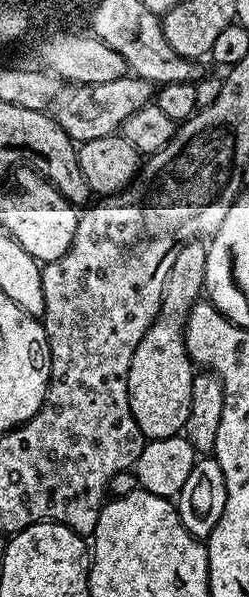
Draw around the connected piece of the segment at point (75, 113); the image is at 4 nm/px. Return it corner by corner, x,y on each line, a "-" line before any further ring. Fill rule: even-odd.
124,76
117,80
97,85
77,84
72,89
73,91
69,95
66,93
52,107
51,113
53,119
63,128
63,132
67,132
67,136
77,144
102,138
108,134
118,133
122,124
135,111
150,105
151,99
155,94
154,83
145,82
144,79
136,76

